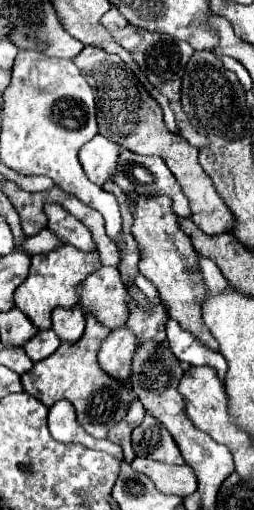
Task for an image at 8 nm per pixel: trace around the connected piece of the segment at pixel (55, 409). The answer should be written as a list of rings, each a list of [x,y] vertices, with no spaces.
[[[58,401],[50,407],[48,413],[48,429],[52,433],[54,439],[62,441],[62,443],[80,443],[84,447],[90,449],[100,449],[112,455],[118,455],[118,459],[122,459],[122,451],[116,443],[108,441],[108,439],[96,439],[92,435],[88,435],[76,421],[74,415],[74,407],[68,401]]]

